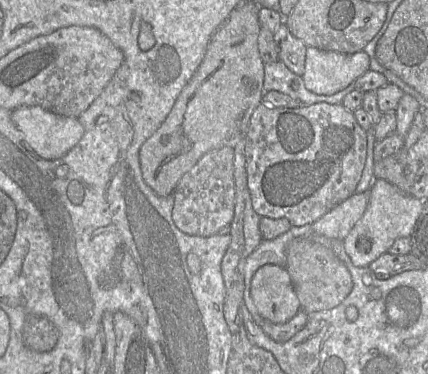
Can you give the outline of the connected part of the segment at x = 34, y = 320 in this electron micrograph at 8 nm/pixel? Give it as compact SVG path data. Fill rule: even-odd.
M31 314L25 319L22 330L24 345L35 352L48 352L58 341L57 328L44 316Z

